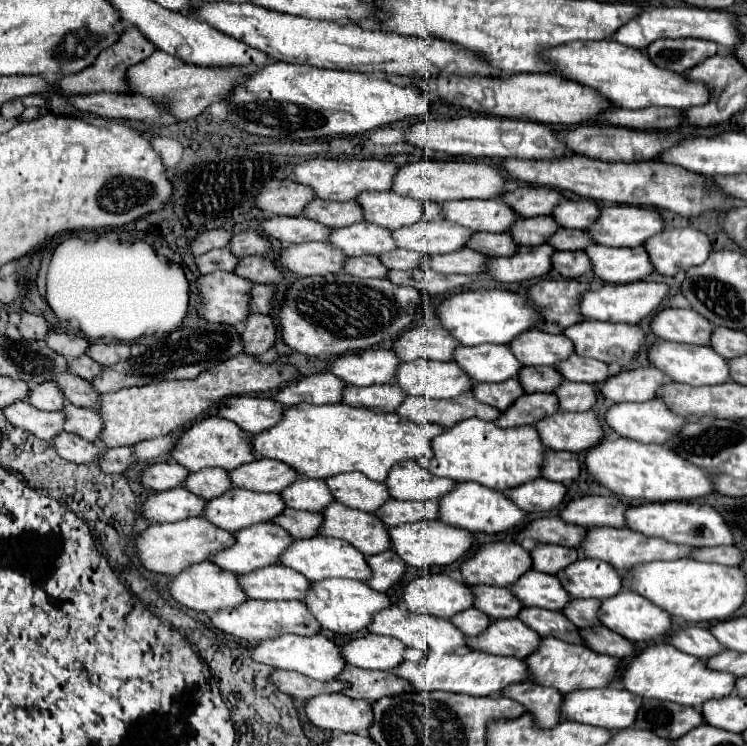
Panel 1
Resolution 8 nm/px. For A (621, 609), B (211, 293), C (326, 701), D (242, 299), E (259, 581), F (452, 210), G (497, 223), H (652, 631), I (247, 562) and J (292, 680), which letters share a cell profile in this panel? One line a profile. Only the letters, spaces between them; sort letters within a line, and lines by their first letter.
A H
B D
C
E
F G
I
J

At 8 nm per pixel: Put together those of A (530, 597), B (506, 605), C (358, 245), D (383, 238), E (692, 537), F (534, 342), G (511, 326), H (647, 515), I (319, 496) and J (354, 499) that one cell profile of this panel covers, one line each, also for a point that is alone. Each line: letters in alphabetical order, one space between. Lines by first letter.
A
B
C D
E H
F
G
I
J

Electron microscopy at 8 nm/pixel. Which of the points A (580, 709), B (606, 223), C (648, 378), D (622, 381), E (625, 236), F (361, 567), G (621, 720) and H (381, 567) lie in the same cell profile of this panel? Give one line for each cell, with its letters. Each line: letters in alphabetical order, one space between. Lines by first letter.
A G
B E
C D
F
H

